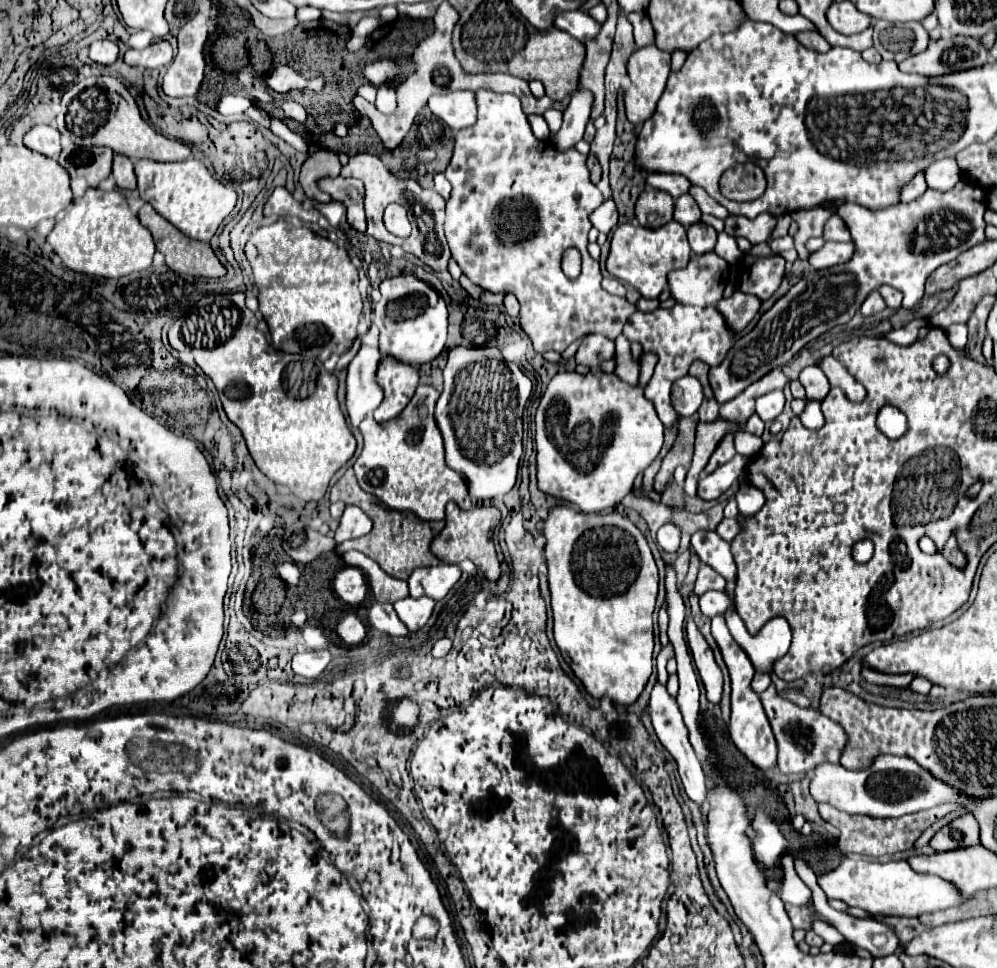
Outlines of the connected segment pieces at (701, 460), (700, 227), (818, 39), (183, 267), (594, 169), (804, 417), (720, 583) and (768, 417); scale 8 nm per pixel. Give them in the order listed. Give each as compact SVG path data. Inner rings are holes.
M717 418L713 422L699 422L697 424L695 454L693 454L693 462L691 462L691 468L687 472L687 480L685 480L685 486L683 486L687 496L695 496L699 474L707 466L707 462L709 462L711 454L715 452L717 444L723 440L725 434L733 432L733 428L735 426L731 422L725 422L723 418Z
M697 222L693 226L687 228L687 236L689 236L689 244L691 244L691 250L695 254L705 254L705 252L711 252L715 248L715 242L717 242L717 232L713 226L707 226L703 222Z
M799 32L795 34L795 38L809 50L815 50L815 52L827 52L831 50L829 42L819 34L819 32Z
M143 204L139 210L139 222L153 234L153 240L157 244L157 250L163 252L165 262L171 270L179 272L179 274L189 274L189 276L207 276L207 278L219 278L225 276L225 268L219 262L219 258L215 256L215 252L211 250L211 246L207 242L197 242L187 238L183 232L179 232L175 226L171 226L171 222L167 222L163 216L159 216L151 204Z
M590 153L587 157L586 164L590 170L591 182L597 184L599 182L599 176L601 176L601 166L599 166L597 157L594 154Z
M809 401L805 410L800 415L801 422L806 428L817 430L824 425L825 419L820 405L820 402Z
M701 566L693 592L705 594L707 590L725 590L725 580L715 570L711 570L709 566Z
M773 390L761 398L757 398L757 414L763 422L773 422L785 406L785 394L783 390Z

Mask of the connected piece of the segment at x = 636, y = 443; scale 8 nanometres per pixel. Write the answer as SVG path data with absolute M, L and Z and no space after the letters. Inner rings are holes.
M559 372L551 378L537 414L535 414L537 434L537 482L545 494L561 498L581 512L603 512L619 504L631 490L635 478L653 462L663 444L663 424L649 402L643 396L641 386L631 386L619 380L615 374L605 372Z

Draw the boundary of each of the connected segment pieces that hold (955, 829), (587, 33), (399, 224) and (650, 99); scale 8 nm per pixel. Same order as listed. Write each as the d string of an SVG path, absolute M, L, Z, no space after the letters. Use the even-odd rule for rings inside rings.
M971 814L949 822L931 840L931 848L939 852L973 846L973 844L979 844L979 822L975 822Z
M575 10L575 12L563 12L555 18L553 22L555 28L569 32L577 40L585 42L585 38L593 38L599 32L599 24L585 12Z
M391 203L386 207L383 221L387 230L393 232L395 236L407 238L411 233L411 224L407 220L407 212L403 206L399 206L397 203Z
M655 44L639 48L631 54L629 64L627 64L627 72L629 72L629 78L631 78L631 86L623 94L627 120L631 124L643 124L655 112L657 102L659 102L659 98L665 90L665 82L667 82L667 76L671 72L671 54L659 50Z

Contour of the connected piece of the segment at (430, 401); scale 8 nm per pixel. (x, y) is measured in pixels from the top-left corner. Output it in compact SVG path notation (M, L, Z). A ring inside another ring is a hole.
M417 386L407 408L393 420L377 422L367 416L359 424L365 446L353 466L357 482L365 492L375 494L391 510L409 510L421 520L443 520L447 502L457 502L463 510L471 508L467 484L445 464L443 438L433 418L437 398L439 392L433 386Z

